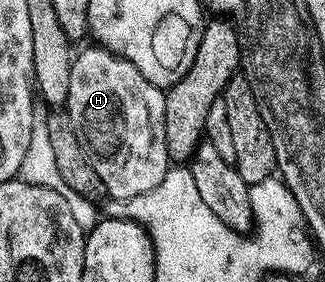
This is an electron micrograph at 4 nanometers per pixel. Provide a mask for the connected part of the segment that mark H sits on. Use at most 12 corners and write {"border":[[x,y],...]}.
{"border":[[100,46],[64,107],[102,189],[147,194],[171,167],[165,92]]}

